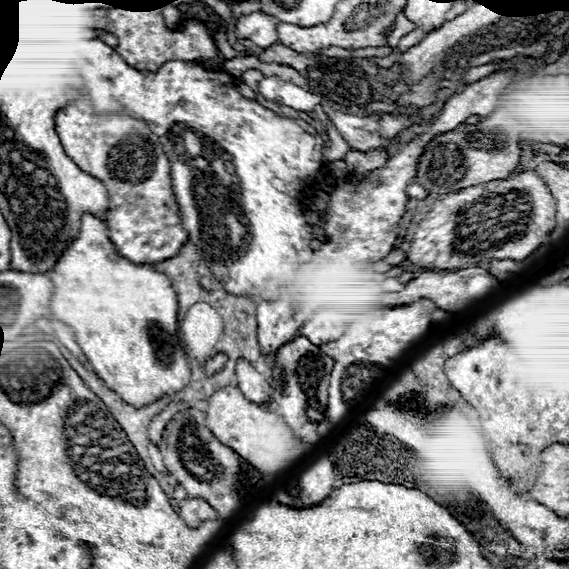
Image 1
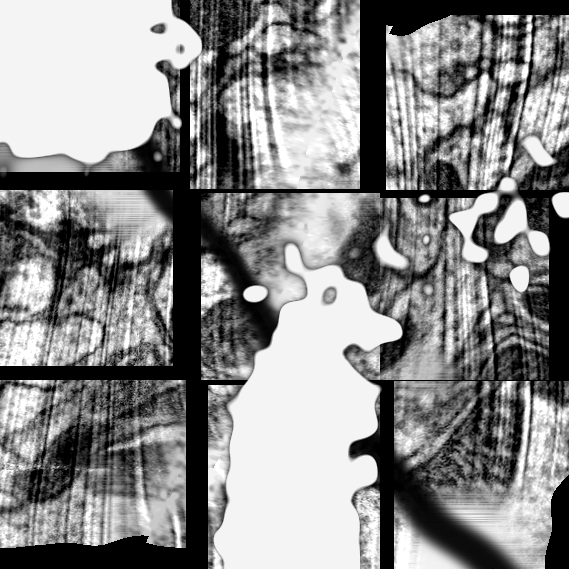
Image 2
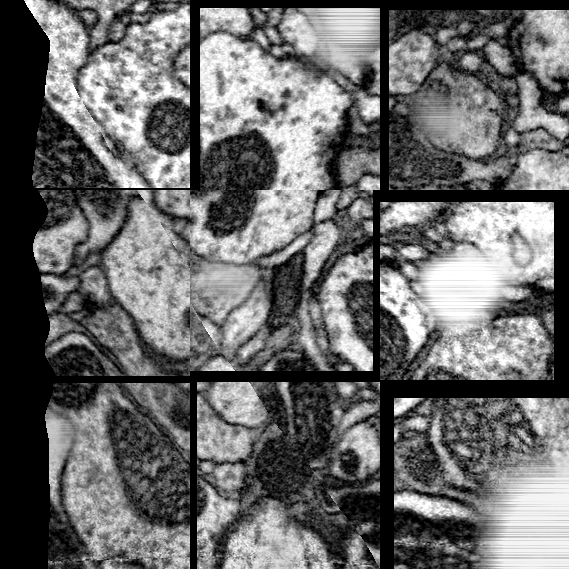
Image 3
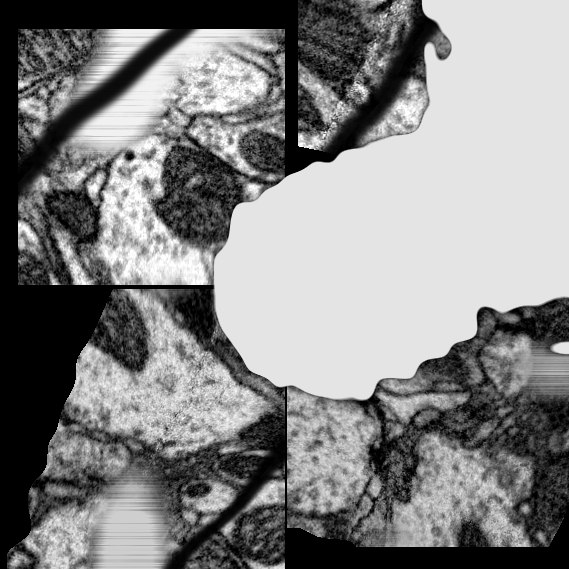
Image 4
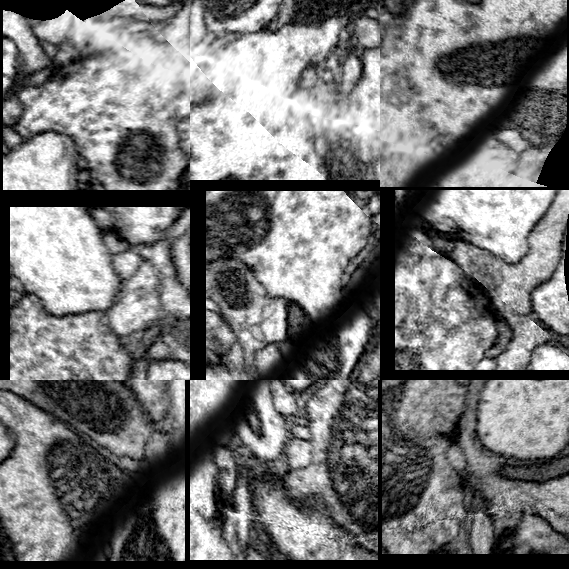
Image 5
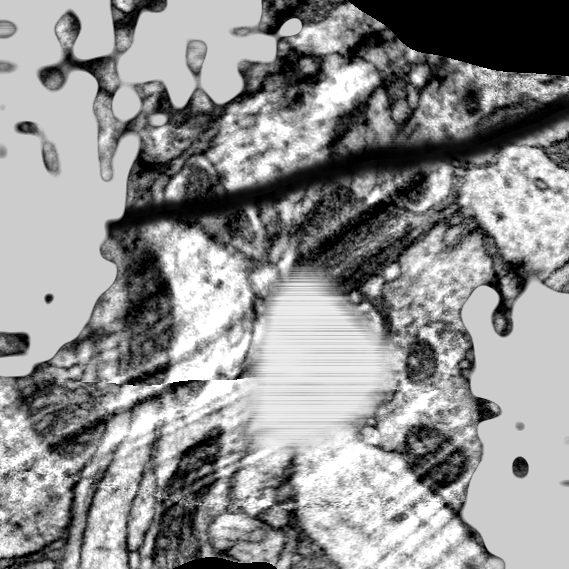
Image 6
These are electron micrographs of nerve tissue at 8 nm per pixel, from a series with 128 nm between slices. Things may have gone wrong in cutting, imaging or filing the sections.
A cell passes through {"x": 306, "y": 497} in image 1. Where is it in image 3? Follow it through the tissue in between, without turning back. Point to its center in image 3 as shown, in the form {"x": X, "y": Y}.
{"x": 359, "y": 454}

